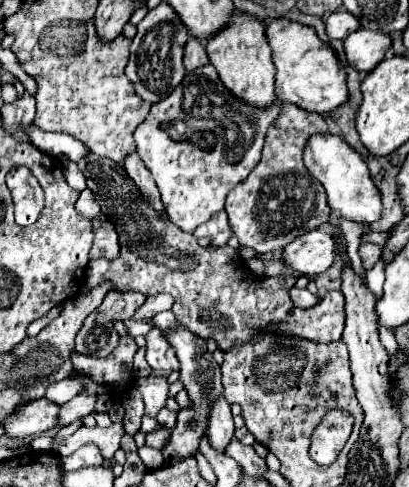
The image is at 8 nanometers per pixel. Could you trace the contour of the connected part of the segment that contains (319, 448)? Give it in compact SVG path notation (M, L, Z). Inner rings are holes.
M331 409L323 415L321 423L311 435L309 455L317 465L331 465L339 451L345 447L353 429L353 415L349 411Z

